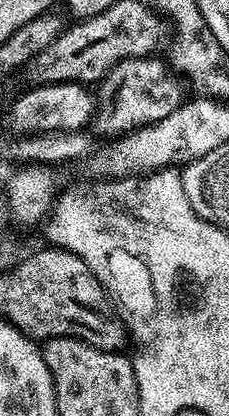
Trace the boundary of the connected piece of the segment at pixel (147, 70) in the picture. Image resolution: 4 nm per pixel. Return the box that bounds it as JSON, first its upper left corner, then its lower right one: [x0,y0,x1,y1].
[92,57,183,137]

